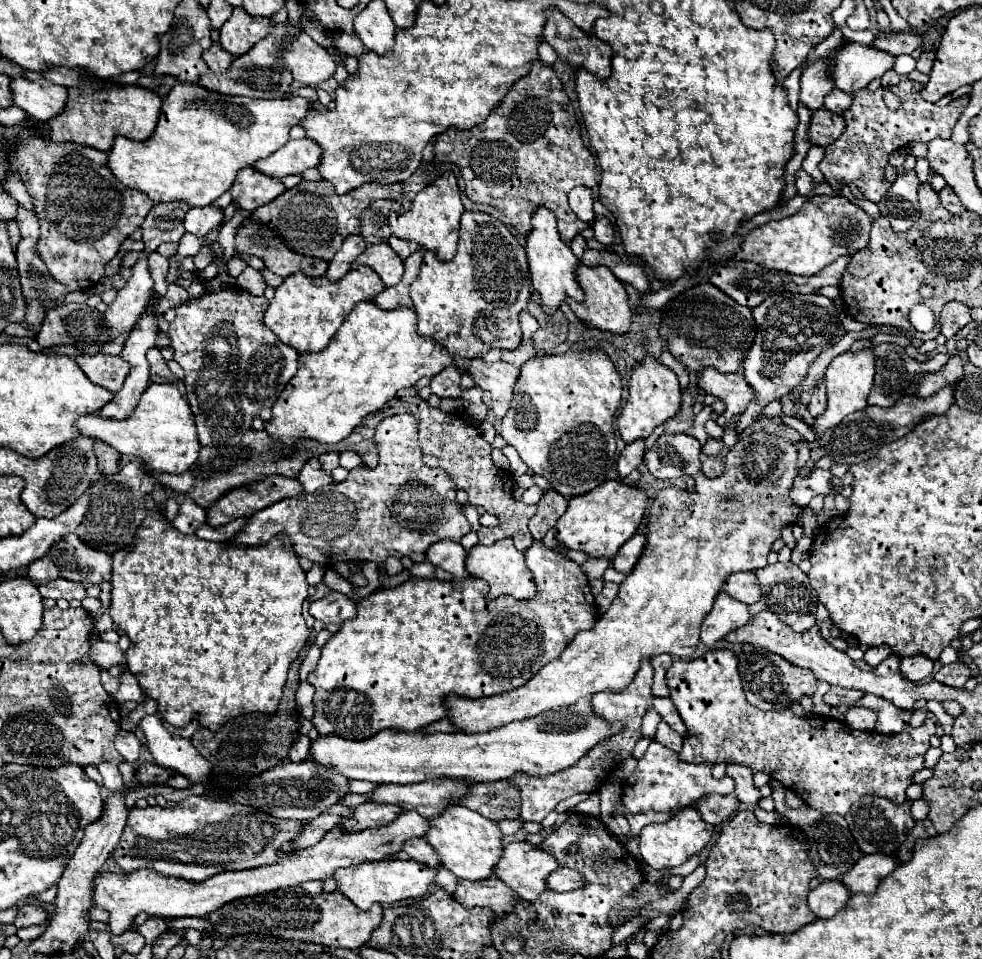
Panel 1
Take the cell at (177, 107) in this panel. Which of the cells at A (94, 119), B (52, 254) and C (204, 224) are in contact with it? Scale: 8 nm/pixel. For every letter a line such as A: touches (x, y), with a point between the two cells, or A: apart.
A: touches (137, 140)
B: touches (123, 183)
C: touches (201, 207)

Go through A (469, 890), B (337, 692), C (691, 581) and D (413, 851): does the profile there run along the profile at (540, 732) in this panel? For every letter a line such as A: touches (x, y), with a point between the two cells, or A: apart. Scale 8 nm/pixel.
A: apart
B: touches (372, 735)
C: touches (525, 718)
D: apart

